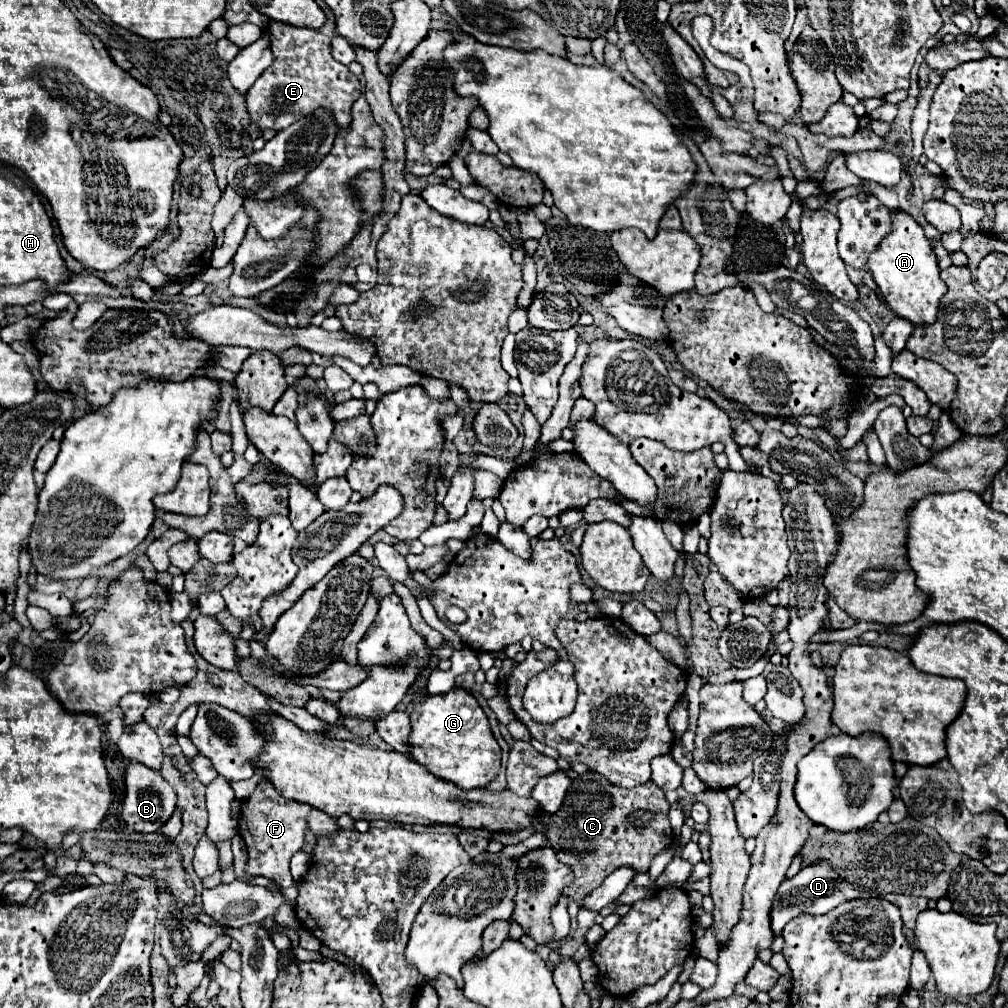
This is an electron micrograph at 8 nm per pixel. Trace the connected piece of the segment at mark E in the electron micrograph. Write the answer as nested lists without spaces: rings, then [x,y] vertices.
[[[270,22],[268,30],[270,30],[270,46],[272,46],[274,62],[272,62],[270,68],[266,68],[258,76],[258,80],[244,94],[246,108],[248,108],[248,114],[250,114],[252,122],[258,124],[258,128],[262,128],[262,130],[272,128],[272,130],[278,132],[278,130],[288,128],[296,120],[304,118],[306,114],[314,112],[316,108],[324,106],[324,108],[334,110],[338,126],[346,128],[348,120],[350,120],[352,102],[360,96],[360,82],[358,82],[358,78],[354,74],[350,74],[348,66],[344,66],[344,64],[340,64],[340,62],[336,62],[332,58],[332,54],[330,54],[330,38],[320,34],[318,30],[312,30],[312,28],[296,28],[296,26],[288,26],[288,24],[280,24],[280,22]]]

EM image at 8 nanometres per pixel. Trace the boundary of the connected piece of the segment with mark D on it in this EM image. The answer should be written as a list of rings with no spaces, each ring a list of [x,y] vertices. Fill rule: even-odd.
[[[816,860],[814,864],[804,866],[794,878],[788,878],[780,884],[772,910],[770,910],[772,932],[774,932],[774,936],[780,936],[784,926],[800,914],[826,914],[848,900],[870,898],[870,896],[874,896],[874,892],[870,892],[866,886],[862,886],[858,882],[848,882],[846,878],[842,878],[828,860]]]

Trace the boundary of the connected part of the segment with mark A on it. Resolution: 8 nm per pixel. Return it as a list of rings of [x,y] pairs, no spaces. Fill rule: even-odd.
[[[892,210],[892,232],[882,244],[868,256],[868,270],[878,284],[878,292],[888,302],[892,312],[910,320],[912,324],[924,324],[936,320],[940,298],[946,292],[946,284],[940,280],[940,268],[930,248],[928,238],[920,224],[902,210]]]

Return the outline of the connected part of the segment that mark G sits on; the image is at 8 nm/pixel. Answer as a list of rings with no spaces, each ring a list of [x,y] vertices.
[[[452,688],[446,694],[430,696],[410,716],[412,722],[412,752],[418,764],[426,766],[434,776],[448,782],[456,782],[458,788],[486,788],[500,772],[502,750],[492,734],[488,716],[480,708],[478,700],[464,688]]]

